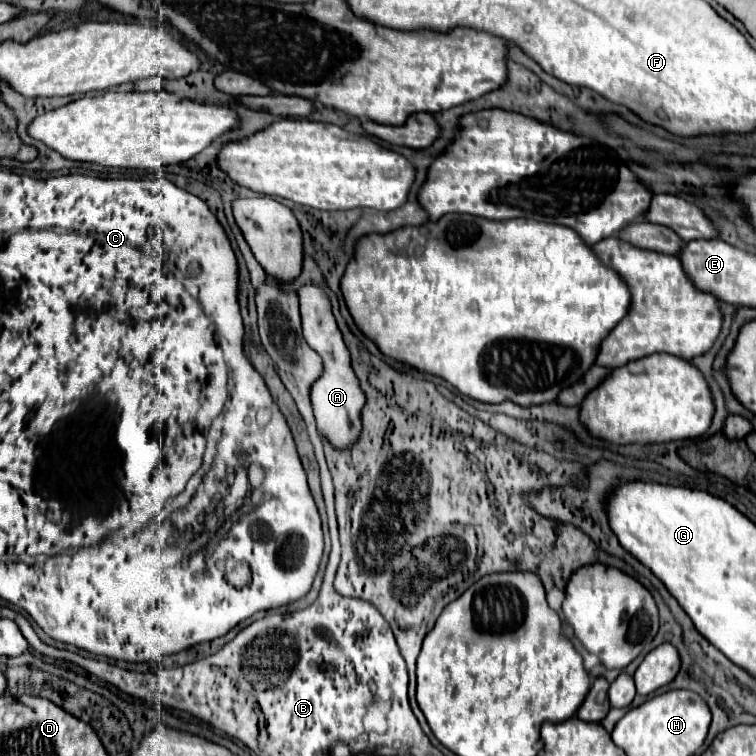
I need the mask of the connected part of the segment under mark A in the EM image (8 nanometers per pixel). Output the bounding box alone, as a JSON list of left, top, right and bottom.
[299,285,365,449]

